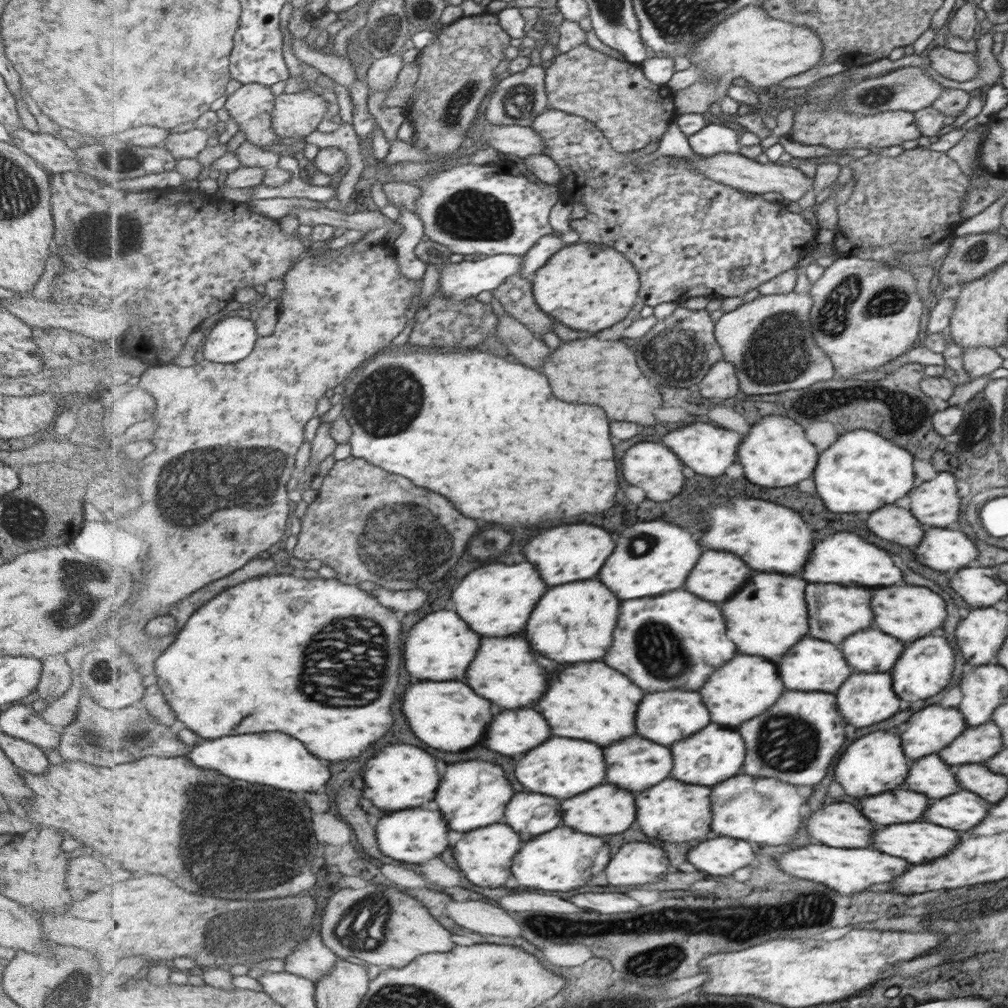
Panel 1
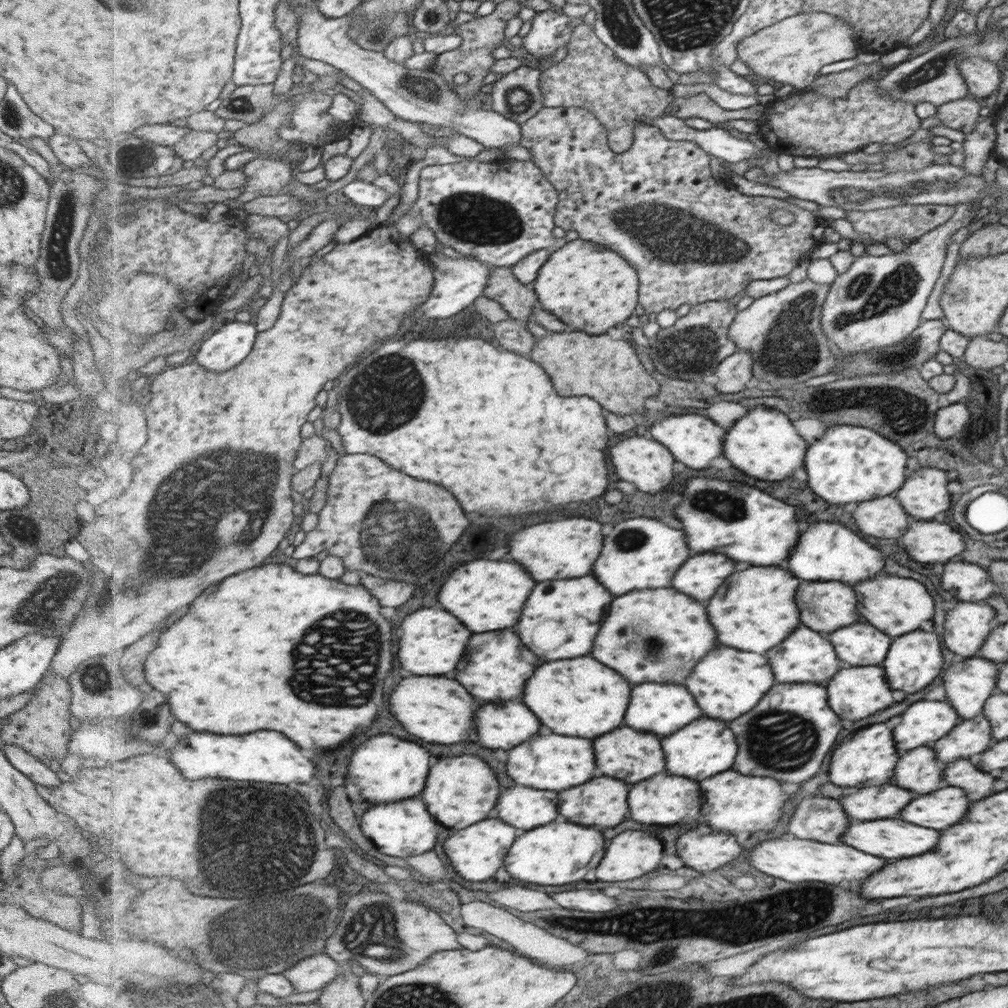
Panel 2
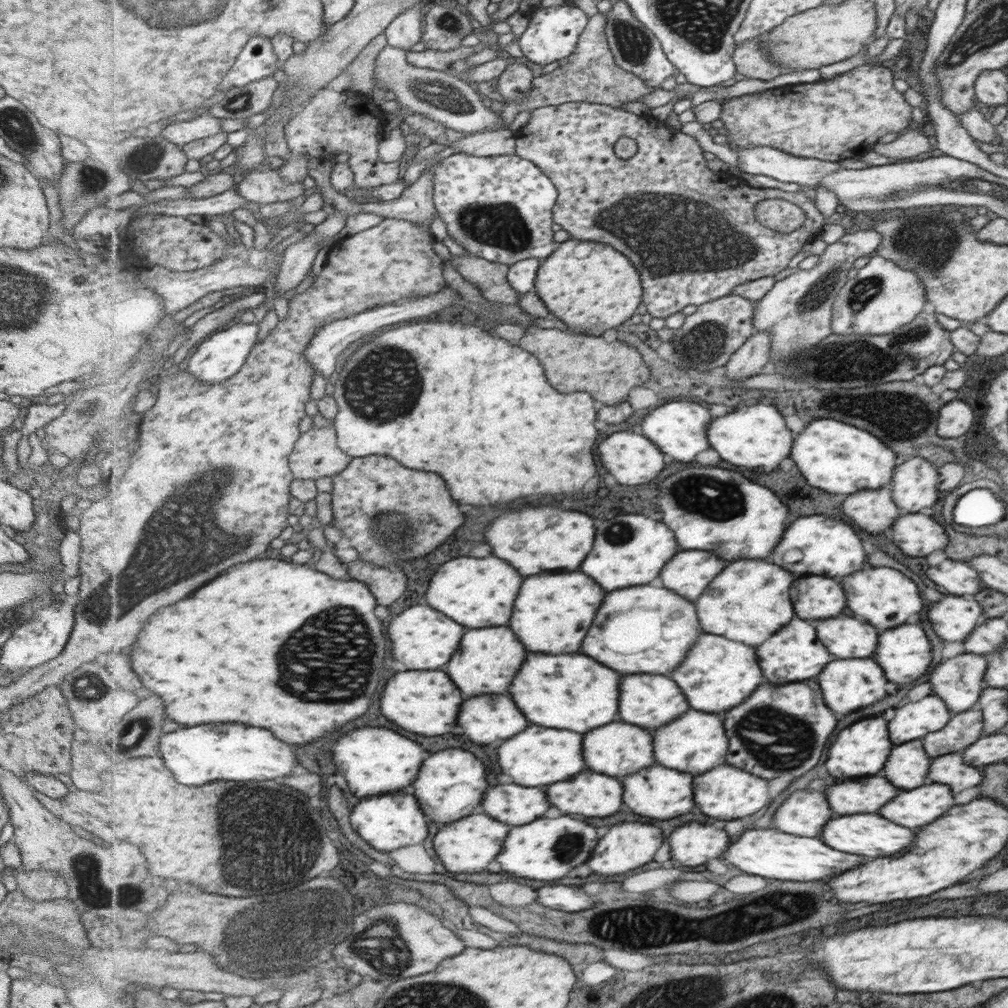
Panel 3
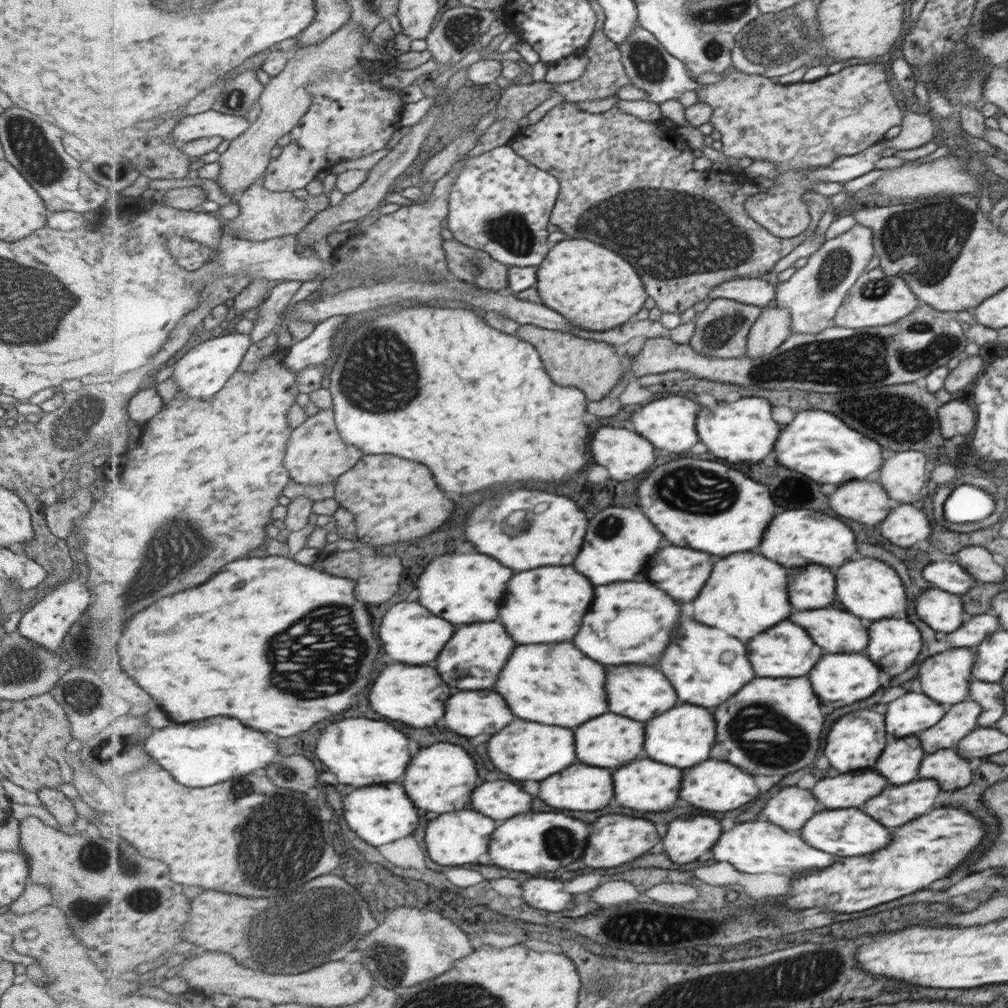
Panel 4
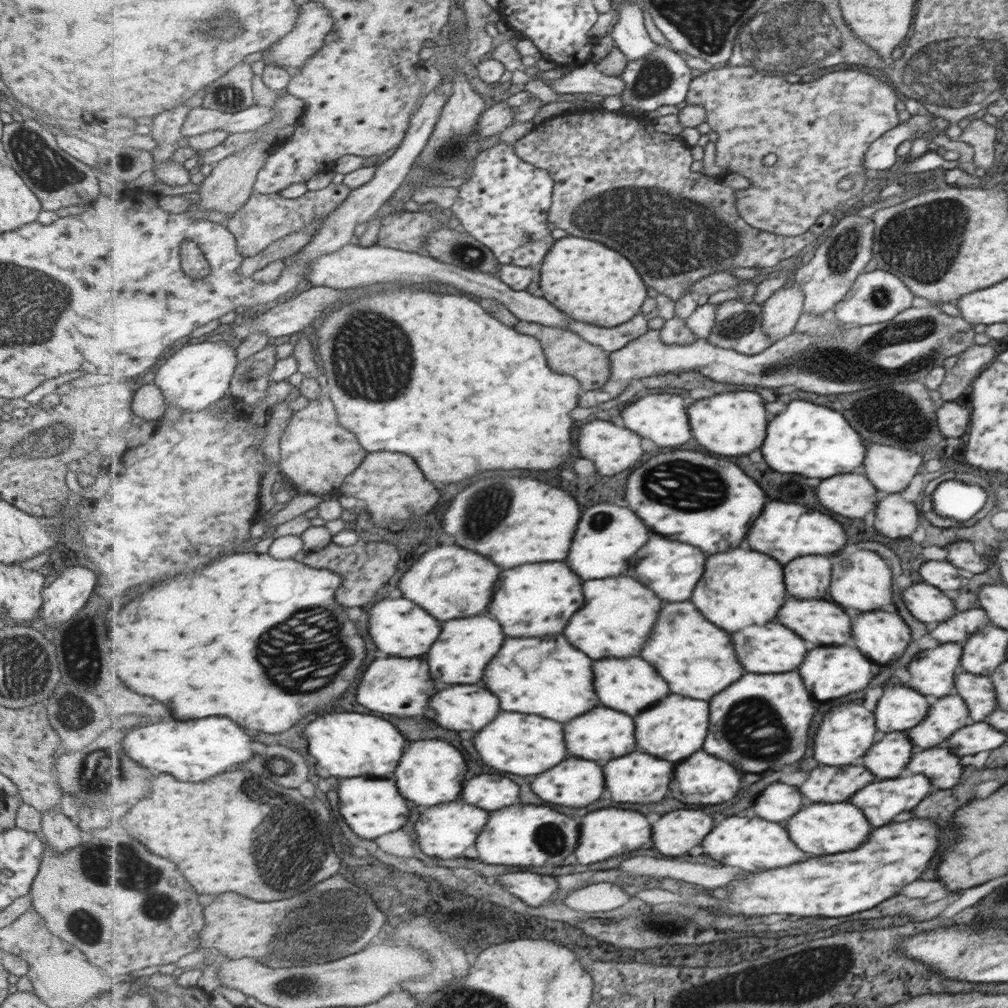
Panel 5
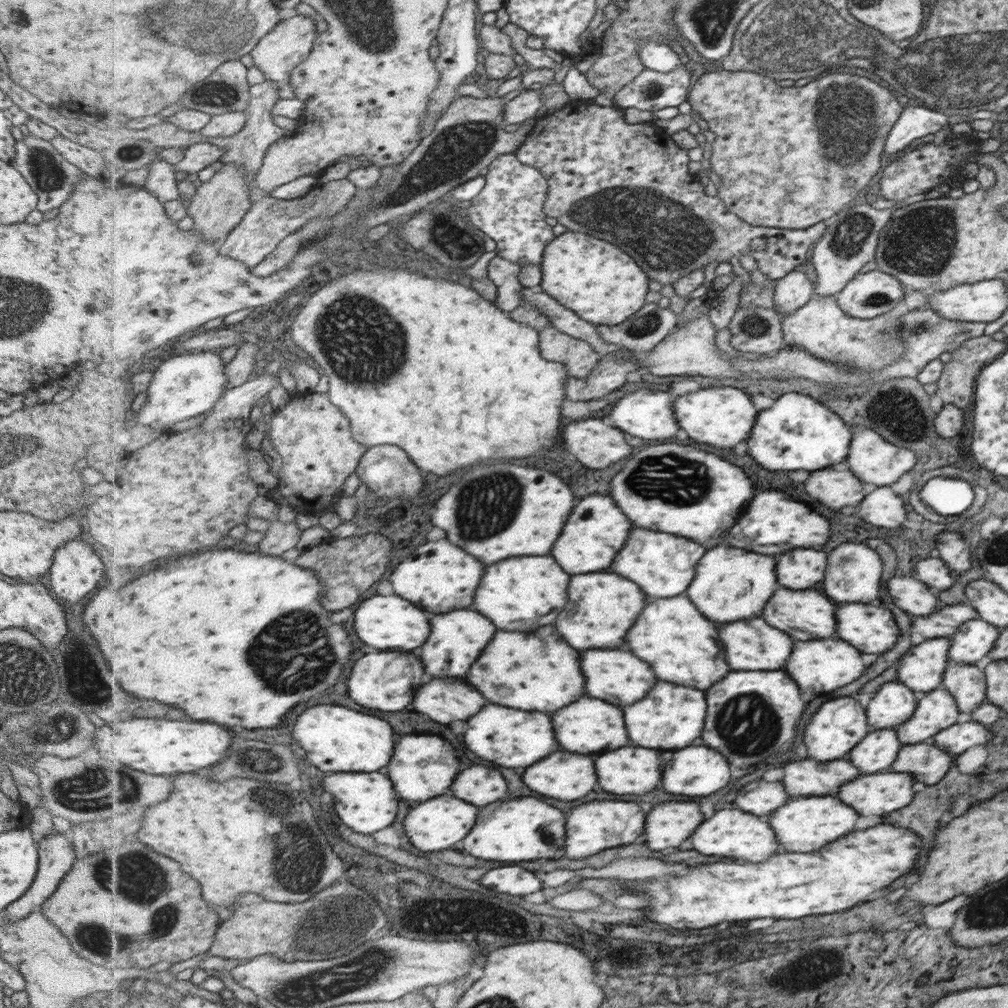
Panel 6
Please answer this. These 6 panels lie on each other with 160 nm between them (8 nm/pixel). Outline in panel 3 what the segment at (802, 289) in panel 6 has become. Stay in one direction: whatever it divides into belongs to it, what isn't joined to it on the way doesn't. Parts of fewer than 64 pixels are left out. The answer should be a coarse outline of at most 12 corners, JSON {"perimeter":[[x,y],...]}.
{"perimeter":[[755,331],[724,366],[741,381],[773,362],[770,332]]}

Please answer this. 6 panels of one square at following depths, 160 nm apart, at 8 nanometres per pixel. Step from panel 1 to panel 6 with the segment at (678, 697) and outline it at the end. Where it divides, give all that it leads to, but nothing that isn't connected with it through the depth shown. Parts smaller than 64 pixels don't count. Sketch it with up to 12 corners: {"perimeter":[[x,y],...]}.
{"perimeter":[[623,650],[581,654],[589,694],[615,706],[645,698],[653,668]]}

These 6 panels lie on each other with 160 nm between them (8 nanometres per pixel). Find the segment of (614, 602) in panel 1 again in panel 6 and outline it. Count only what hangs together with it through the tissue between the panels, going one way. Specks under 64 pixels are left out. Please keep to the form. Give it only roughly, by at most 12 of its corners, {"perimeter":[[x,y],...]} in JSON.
{"perimeter":[[553,556],[509,558],[475,610],[501,630],[553,624],[571,576]]}

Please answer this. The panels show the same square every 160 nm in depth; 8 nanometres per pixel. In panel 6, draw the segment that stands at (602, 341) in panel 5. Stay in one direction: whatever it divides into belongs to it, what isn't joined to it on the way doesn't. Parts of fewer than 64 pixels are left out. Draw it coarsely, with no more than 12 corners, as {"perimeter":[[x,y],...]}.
{"perimeter":[[647,303],[627,321],[596,325],[605,342],[643,353],[676,329],[678,314]]}

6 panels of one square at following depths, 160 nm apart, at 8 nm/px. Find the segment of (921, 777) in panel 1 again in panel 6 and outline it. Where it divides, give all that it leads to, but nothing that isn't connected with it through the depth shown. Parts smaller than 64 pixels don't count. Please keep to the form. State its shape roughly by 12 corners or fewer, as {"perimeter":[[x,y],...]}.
{"perimeter":[[875,730],[847,760],[867,774],[885,772],[899,746]]}

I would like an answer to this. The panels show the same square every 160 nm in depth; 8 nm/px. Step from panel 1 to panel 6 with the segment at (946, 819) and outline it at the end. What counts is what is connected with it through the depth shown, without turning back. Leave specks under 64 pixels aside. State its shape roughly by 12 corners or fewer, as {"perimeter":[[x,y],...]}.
{"perimeter":[[867,774],[847,782],[837,798],[861,816],[907,806],[909,774]]}

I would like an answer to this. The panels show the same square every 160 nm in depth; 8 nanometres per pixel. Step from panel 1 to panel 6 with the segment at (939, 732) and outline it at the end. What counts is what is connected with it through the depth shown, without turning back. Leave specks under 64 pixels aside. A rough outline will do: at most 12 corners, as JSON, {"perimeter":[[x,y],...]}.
{"perimeter":[[903,683],[883,684],[865,707],[873,728],[899,726],[917,709]]}

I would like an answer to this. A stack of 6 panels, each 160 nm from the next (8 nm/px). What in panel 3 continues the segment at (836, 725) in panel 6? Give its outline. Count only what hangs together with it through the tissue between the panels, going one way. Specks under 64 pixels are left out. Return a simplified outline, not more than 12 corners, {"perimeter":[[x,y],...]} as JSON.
{"perimeter":[[885,720],[843,728],[825,770],[847,780],[873,776],[891,750]]}

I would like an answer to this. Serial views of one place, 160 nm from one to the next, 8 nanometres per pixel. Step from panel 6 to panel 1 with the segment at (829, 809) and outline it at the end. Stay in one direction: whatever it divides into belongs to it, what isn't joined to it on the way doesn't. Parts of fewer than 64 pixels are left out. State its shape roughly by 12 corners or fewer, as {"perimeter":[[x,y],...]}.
{"perimeter":[[927,822],[877,830],[883,854],[921,864],[945,856],[957,832]]}

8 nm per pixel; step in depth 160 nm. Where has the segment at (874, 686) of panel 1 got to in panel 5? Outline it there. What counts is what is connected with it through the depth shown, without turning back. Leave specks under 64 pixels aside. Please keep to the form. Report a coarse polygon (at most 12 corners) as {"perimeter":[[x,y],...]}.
{"perimeter":[[849,646],[809,650],[797,670],[813,698],[860,692],[871,662]]}

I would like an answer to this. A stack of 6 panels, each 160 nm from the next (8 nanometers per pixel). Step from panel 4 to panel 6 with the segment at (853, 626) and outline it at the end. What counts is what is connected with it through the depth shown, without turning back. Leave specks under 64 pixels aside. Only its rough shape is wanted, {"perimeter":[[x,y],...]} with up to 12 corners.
{"perimeter":[[777,590],[763,618],[797,640],[829,638],[835,606],[813,590]]}

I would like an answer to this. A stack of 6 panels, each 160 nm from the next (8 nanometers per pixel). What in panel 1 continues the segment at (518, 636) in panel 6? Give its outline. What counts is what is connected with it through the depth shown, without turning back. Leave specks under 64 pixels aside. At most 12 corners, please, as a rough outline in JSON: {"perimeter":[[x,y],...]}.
{"perimeter":[[603,662],[557,670],[553,734],[609,746],[645,692]]}

